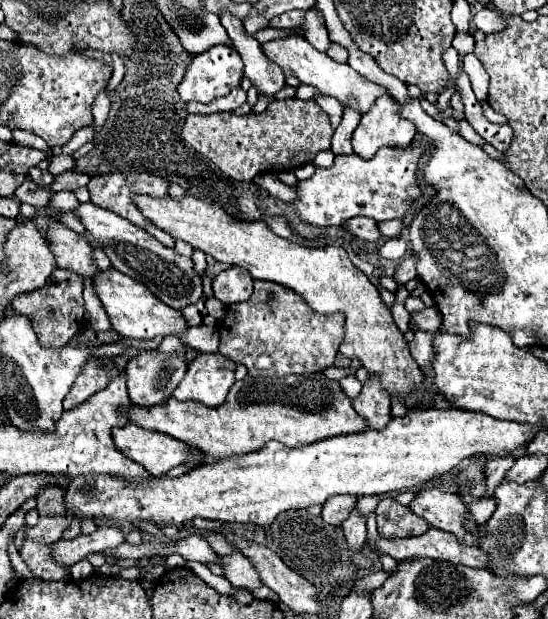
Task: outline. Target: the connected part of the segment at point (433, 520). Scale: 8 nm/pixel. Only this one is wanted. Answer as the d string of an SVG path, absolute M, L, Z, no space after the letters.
M423 488L411 500L409 508L413 514L425 518L429 522L429 526L451 532L469 546L479 544L479 538L465 532L465 528L463 528L465 506L459 496L441 492L439 488Z

